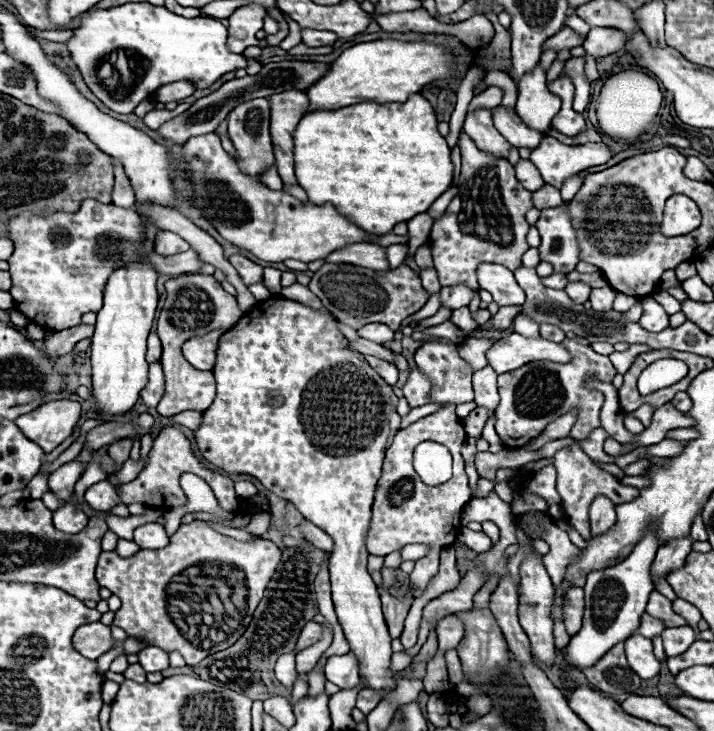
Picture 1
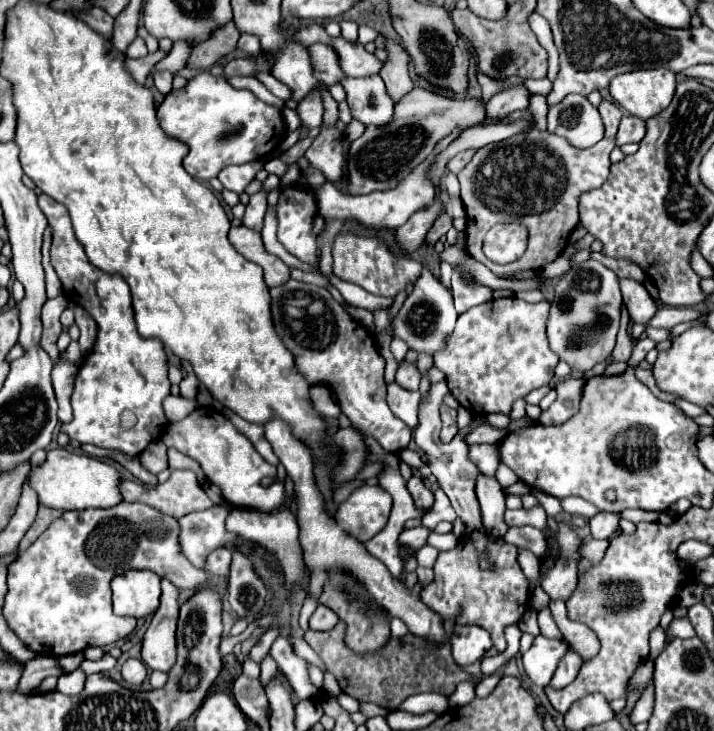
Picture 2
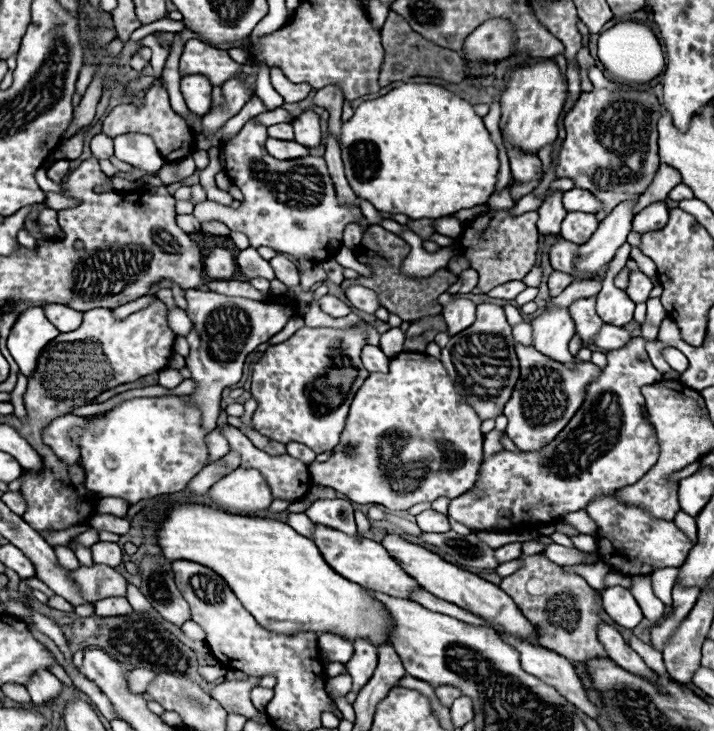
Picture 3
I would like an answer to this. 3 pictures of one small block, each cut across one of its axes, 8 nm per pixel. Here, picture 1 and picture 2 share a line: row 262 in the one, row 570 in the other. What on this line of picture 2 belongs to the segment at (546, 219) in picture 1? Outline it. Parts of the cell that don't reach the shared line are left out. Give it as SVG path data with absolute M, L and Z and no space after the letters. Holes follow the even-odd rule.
M560 524L558 534L548 530L544 532L548 542L558 540L558 556L554 568L548 570L546 578L540 582L542 590L550 596L550 600L568 600L572 596L572 590L578 586L578 560L580 560L580 538L576 532L570 530L570 526Z

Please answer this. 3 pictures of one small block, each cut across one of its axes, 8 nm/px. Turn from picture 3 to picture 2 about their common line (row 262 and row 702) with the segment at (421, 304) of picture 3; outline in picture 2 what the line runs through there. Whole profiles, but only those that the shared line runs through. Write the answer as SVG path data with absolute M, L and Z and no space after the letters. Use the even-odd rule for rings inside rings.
M340 620L332 630L328 632L316 632L308 630L304 634L304 640L310 644L310 648L326 662L328 672L332 672L340 684L340 688L362 700L362 702L374 702L378 706L396 710L408 696L420 694L420 692L438 692L442 696L452 696L456 686L464 680L480 680L470 674L466 674L452 658L450 646L444 644L440 648L430 646L426 640L416 638L414 634L406 634L402 638L390 638L380 650L368 652L368 654L354 654L346 642L346 624Z

